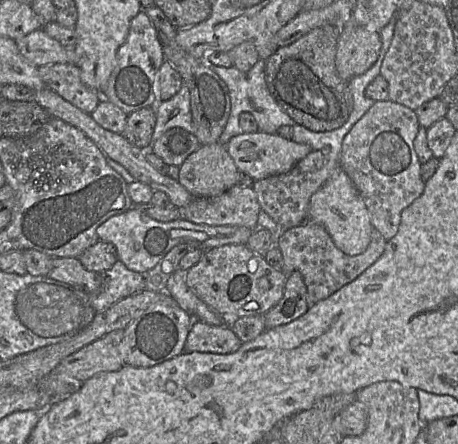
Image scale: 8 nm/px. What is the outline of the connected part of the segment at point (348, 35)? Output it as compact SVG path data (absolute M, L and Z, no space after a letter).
M343 26L339 31L336 71L345 82L364 74L379 57L380 33L359 26Z

